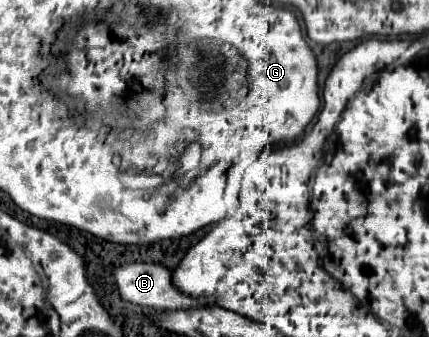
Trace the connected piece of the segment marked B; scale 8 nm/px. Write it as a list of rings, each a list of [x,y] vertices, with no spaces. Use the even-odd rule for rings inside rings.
[[[126,263],[112,269],[112,283],[118,287],[120,297],[128,303],[156,309],[184,309],[184,307],[202,307],[208,301],[194,301],[184,293],[178,293],[170,281],[170,271],[156,263]]]

